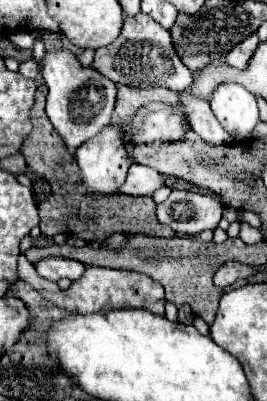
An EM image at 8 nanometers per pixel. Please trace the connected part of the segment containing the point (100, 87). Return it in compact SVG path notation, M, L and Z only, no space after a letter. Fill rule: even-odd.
M66 48L46 52L40 62L40 74L48 86L46 114L74 154L80 144L96 136L104 126L112 122L116 84L112 80L106 80L106 76L96 72L94 68L84 68L80 60Z

